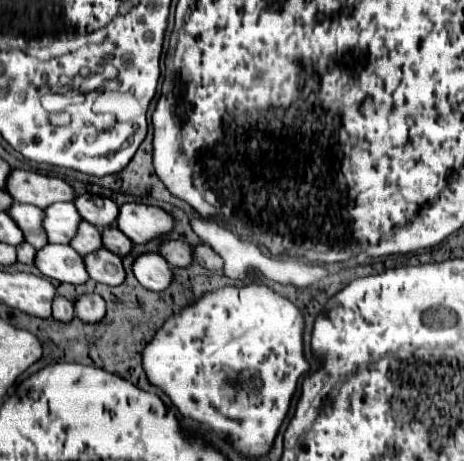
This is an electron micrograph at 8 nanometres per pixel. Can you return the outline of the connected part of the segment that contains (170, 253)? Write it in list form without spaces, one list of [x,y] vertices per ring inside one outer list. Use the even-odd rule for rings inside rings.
[[[163,239],[159,243],[159,255],[163,253],[163,259],[169,261],[173,267],[187,267],[193,263],[191,257],[191,245],[179,239]]]

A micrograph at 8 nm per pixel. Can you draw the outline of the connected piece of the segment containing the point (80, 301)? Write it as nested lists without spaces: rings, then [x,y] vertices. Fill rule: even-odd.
[[[85,293],[75,299],[75,315],[85,323],[95,323],[105,317],[105,301],[97,293]]]

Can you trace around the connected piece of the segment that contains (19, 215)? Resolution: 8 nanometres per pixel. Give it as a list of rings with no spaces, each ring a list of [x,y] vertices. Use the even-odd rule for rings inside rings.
[[[15,203],[15,207],[11,207],[11,211],[7,211],[7,213],[15,219],[19,229],[23,231],[25,241],[31,243],[35,249],[41,249],[47,243],[47,237],[45,237],[43,229],[41,229],[43,211],[39,207]]]

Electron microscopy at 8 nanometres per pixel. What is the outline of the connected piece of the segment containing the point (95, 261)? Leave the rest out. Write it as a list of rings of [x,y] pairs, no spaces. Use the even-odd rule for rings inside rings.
[[[101,247],[99,251],[85,255],[83,259],[85,259],[87,273],[93,281],[103,283],[103,285],[121,285],[123,283],[125,271],[123,271],[119,255]]]

